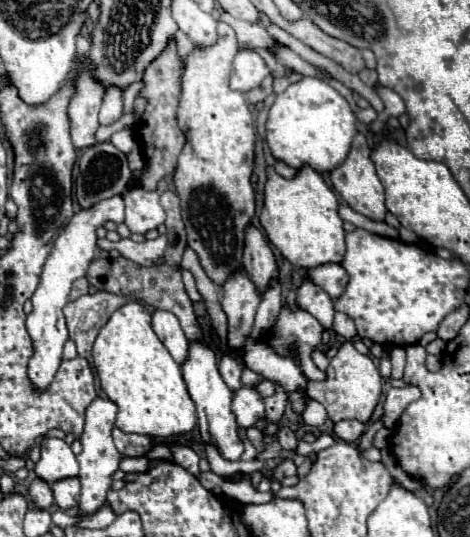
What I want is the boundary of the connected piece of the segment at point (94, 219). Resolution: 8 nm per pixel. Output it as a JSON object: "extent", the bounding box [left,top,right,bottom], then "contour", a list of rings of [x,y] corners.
{"extent":[25,196,123,390],"contour":[[[121,196],[101,200],[93,208],[77,212],[71,218],[71,222],[65,226],[65,230],[59,234],[59,238],[55,240],[53,252],[49,254],[49,258],[47,258],[47,262],[43,266],[41,282],[39,282],[35,294],[31,296],[33,310],[27,316],[27,322],[25,322],[27,332],[29,332],[31,340],[33,340],[33,356],[29,360],[29,370],[27,370],[29,380],[33,384],[33,390],[47,390],[49,384],[53,382],[53,376],[55,376],[59,364],[61,364],[63,344],[69,338],[65,318],[63,318],[63,306],[69,300],[71,284],[77,278],[85,276],[85,272],[87,272],[87,268],[89,268],[89,264],[93,260],[93,254],[95,254],[95,248],[97,248],[95,230],[99,226],[103,226],[107,220],[113,220],[117,224],[123,222],[123,198]]]}

